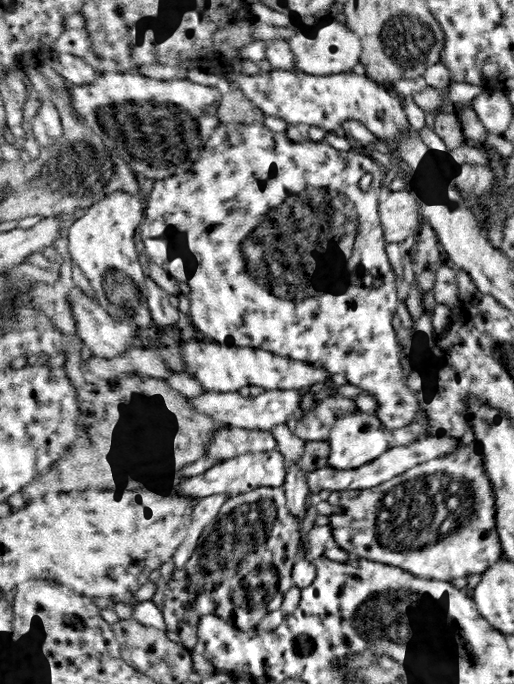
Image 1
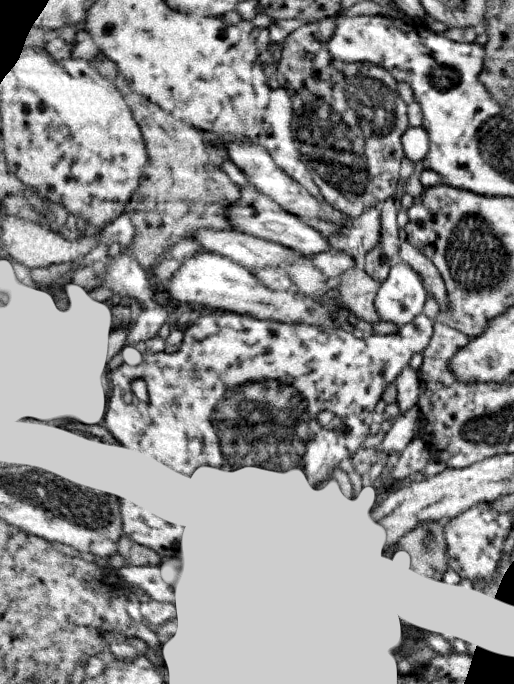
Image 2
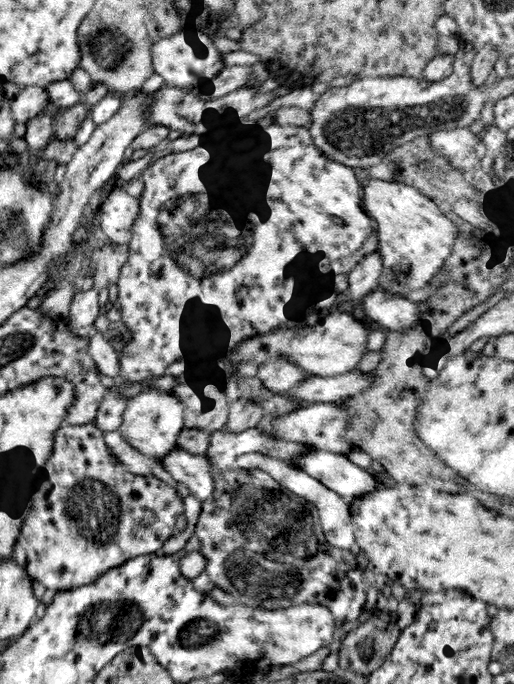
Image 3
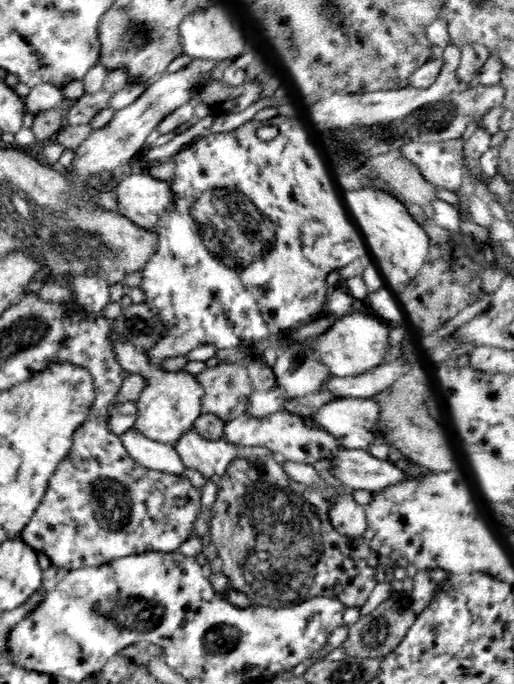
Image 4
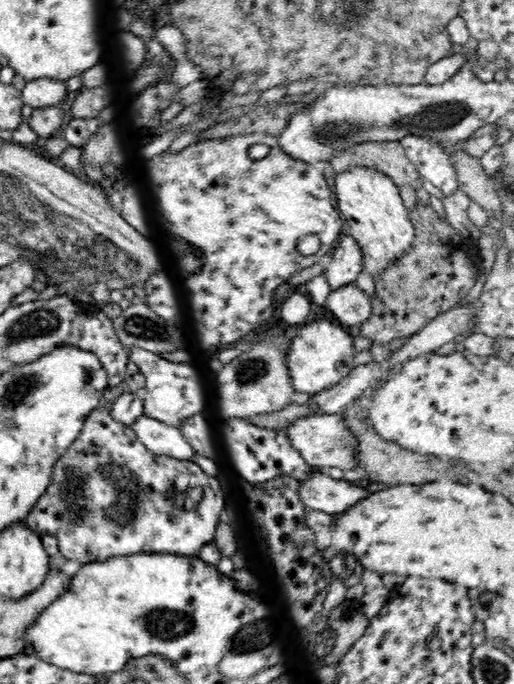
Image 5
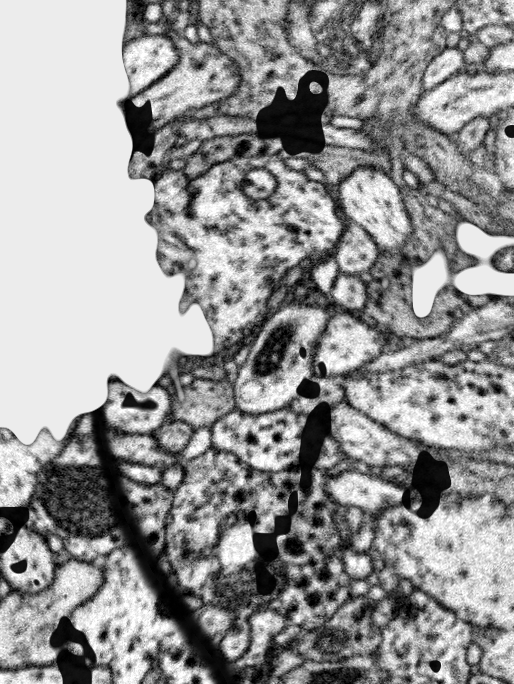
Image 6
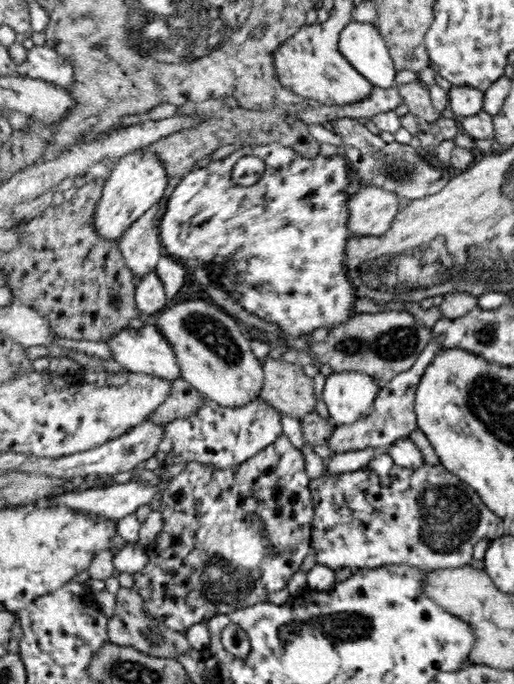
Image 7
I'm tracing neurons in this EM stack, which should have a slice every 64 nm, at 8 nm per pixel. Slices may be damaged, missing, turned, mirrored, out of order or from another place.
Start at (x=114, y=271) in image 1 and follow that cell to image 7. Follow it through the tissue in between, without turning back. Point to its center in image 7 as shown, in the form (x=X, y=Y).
(x=136, y=183)

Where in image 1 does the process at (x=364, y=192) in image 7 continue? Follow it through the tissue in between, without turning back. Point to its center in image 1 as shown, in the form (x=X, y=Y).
(x=399, y=215)

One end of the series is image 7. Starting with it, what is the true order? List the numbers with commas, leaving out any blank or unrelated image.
7, 6, 5, 4, 3, 2, 1

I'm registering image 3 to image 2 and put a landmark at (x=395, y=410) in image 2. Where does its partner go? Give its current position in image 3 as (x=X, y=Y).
(x=101, y=323)

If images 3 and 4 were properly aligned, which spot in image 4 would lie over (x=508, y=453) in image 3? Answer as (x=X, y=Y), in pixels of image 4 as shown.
(x=484, y=462)

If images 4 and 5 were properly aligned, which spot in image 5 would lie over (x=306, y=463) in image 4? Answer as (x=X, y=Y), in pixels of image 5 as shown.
(x=263, y=479)

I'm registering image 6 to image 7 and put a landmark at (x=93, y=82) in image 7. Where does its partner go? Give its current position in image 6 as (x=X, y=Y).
(x=409, y=90)

